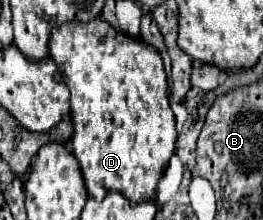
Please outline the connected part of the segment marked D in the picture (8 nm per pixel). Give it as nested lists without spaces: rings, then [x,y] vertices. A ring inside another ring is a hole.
[[[95,18],[89,24],[61,24],[61,28],[51,34],[49,50],[71,90],[71,120],[75,126],[71,148],[79,160],[89,196],[103,200],[107,192],[115,190],[131,204],[155,200],[157,182],[161,180],[169,158],[175,154],[177,140],[175,116],[169,106],[167,76],[159,52],[153,46],[139,42],[139,38],[129,38],[127,34],[113,30],[113,26],[101,18]]]

